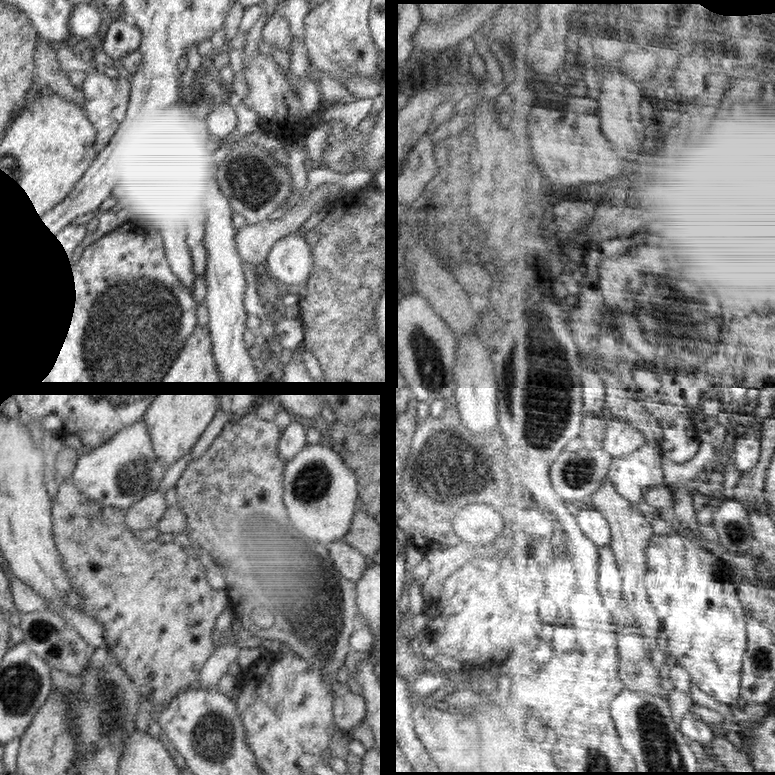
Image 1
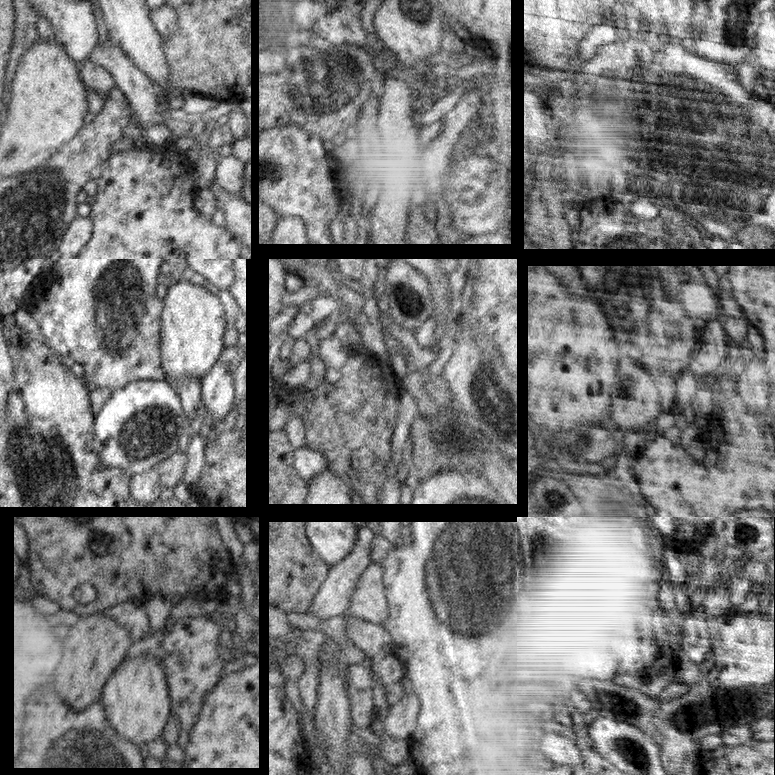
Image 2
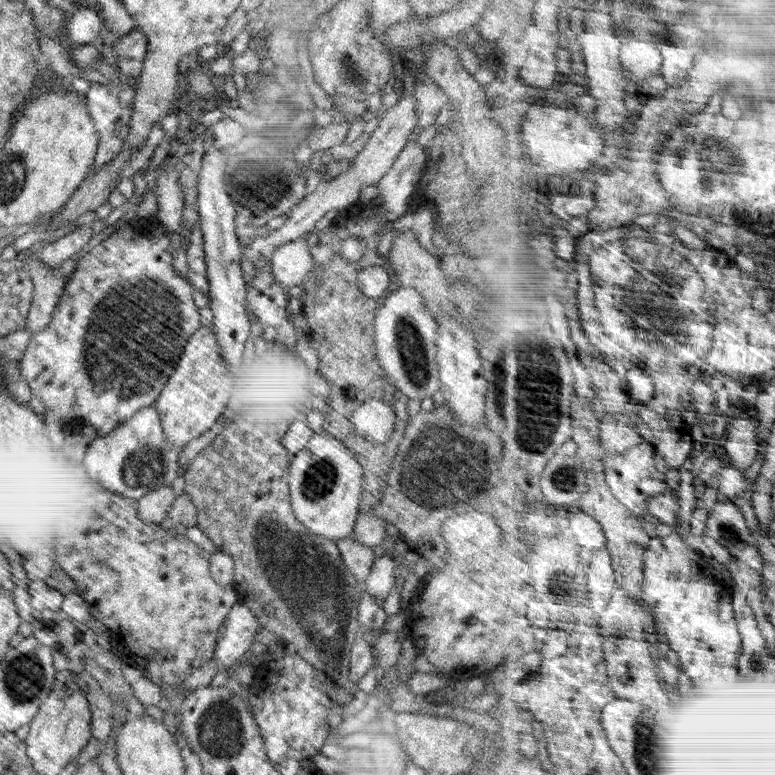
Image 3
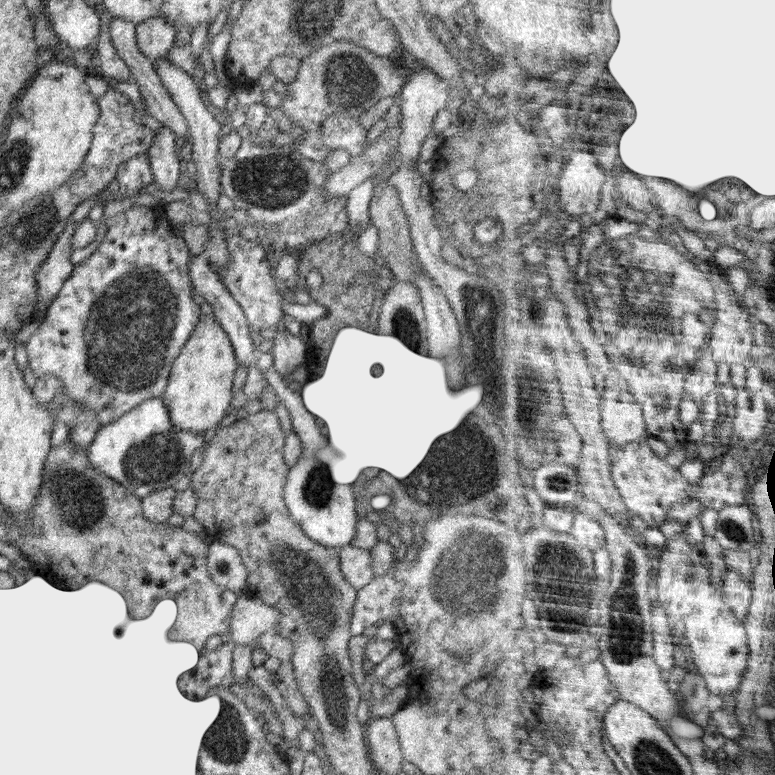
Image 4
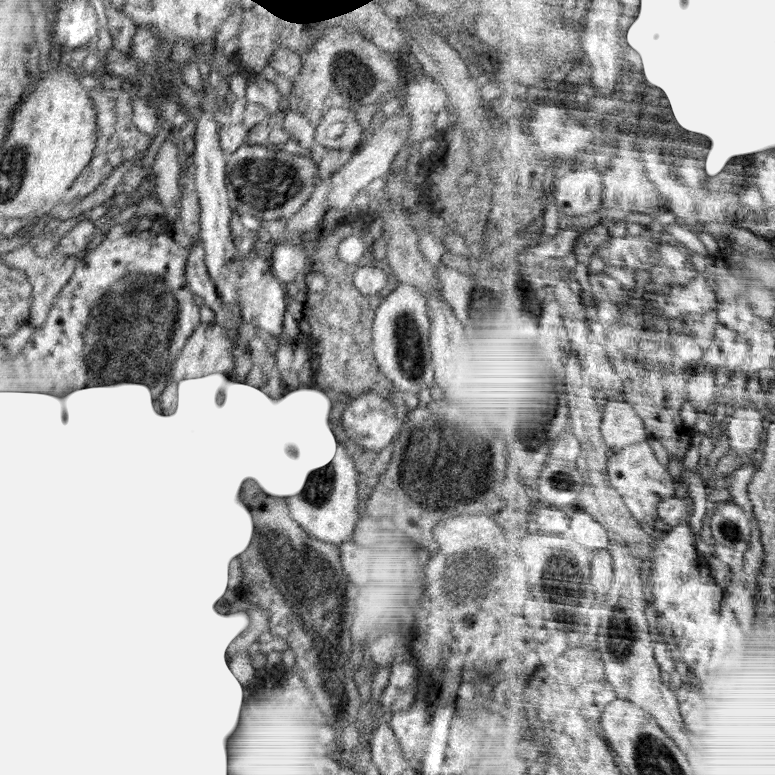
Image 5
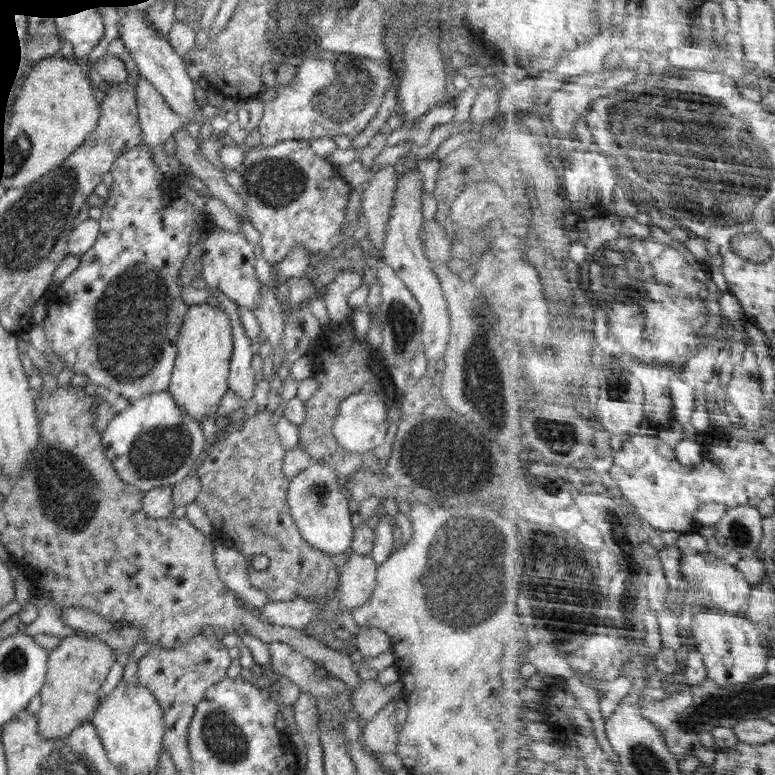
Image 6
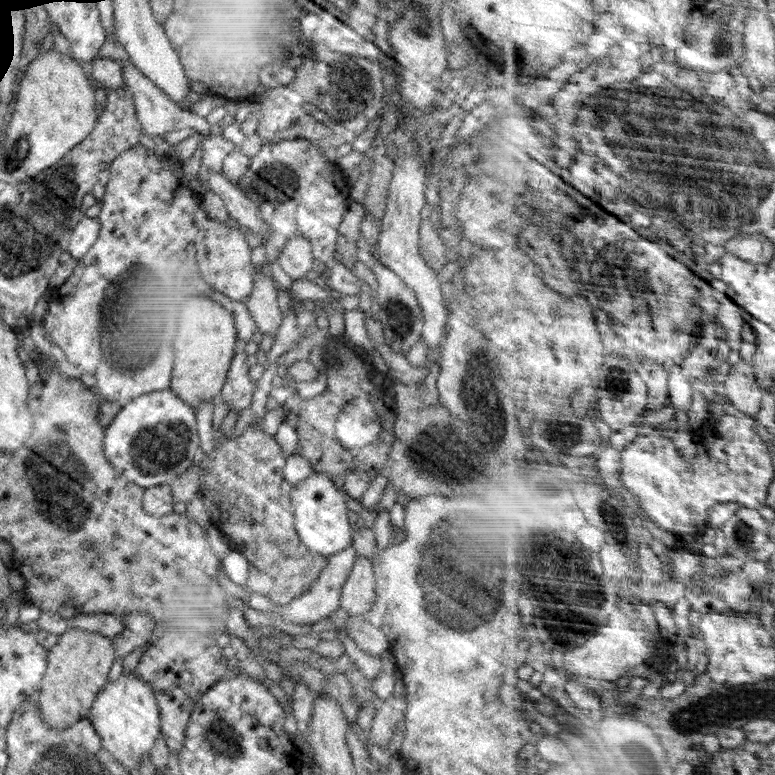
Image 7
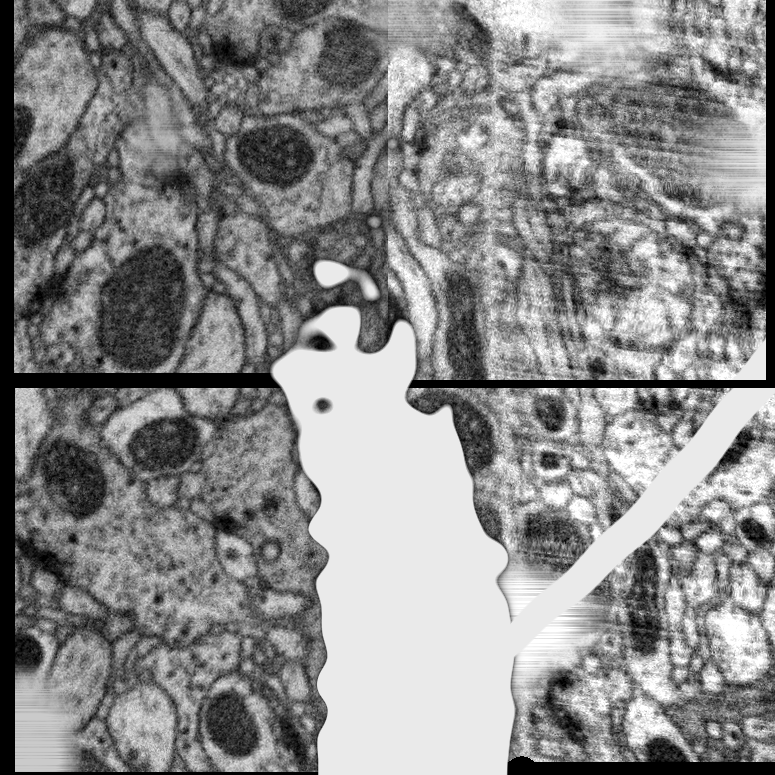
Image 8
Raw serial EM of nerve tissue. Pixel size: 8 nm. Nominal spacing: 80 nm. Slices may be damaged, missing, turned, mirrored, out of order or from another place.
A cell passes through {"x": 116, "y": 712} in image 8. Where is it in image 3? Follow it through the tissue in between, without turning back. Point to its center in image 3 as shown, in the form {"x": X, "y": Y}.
{"x": 147, "y": 753}

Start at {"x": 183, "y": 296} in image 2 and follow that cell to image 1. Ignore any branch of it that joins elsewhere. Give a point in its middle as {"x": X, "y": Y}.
{"x": 186, "y": 404}

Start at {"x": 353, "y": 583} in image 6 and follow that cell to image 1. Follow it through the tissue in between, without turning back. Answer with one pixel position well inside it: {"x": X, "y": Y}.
{"x": 350, "y": 564}

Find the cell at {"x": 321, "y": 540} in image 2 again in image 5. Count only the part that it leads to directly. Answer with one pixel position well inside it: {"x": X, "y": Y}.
{"x": 322, "y": 494}

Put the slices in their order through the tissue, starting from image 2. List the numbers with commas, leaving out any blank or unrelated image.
2, 7, 6, 8, 4, 5, 3, 1

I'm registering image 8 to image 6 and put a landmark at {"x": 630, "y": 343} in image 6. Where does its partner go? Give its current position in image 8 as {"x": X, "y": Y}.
{"x": 610, "y": 324}

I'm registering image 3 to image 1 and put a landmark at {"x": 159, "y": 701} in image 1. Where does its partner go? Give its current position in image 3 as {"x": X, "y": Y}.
{"x": 167, "y": 694}

